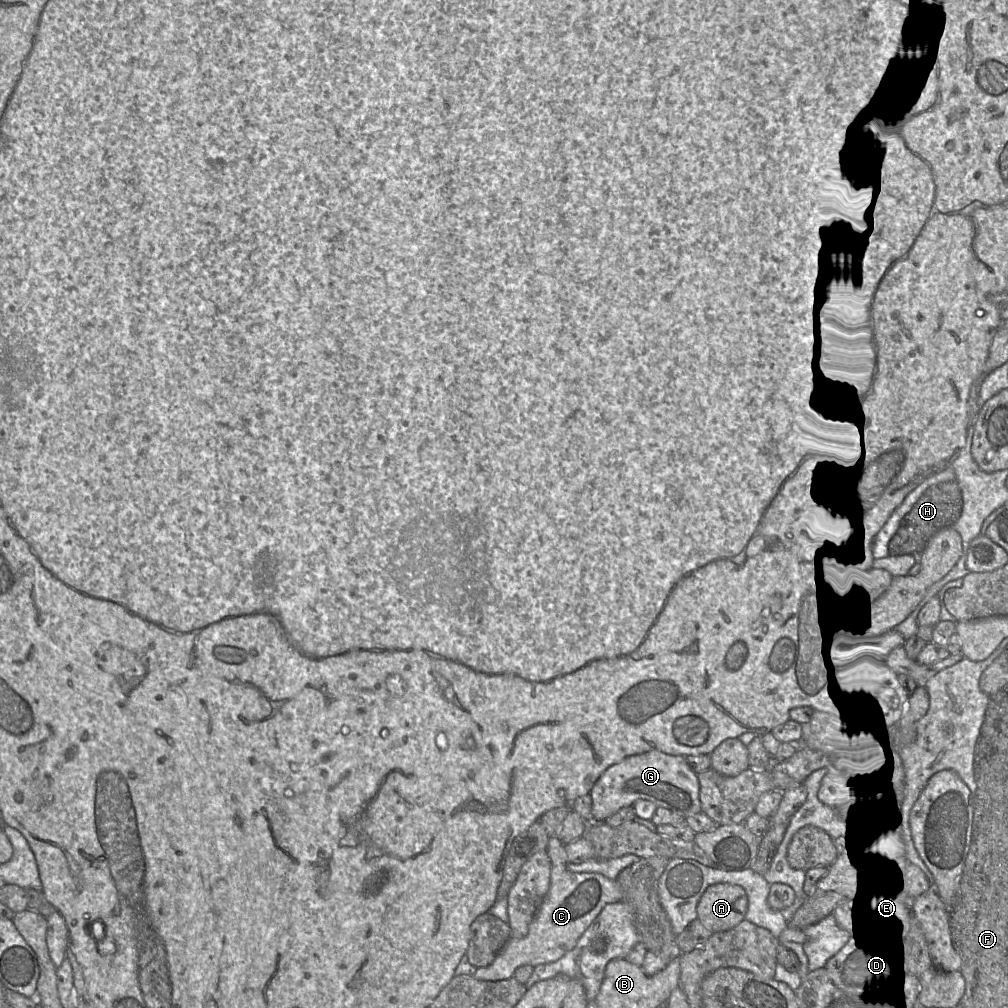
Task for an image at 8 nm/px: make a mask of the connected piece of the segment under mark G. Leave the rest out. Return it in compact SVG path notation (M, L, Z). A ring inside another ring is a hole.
M658 750L629 756L610 766L590 791L594 823L602 823L623 807L637 800L648 800L657 807L667 808L684 818L702 811L698 776L684 756L674 756Z

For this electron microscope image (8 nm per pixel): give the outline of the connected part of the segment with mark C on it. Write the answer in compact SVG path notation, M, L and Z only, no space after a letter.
M551 836L546 851L551 860L550 888L544 897L539 910L529 925L527 935L522 939L510 938L494 961L486 966L477 968L474 978L484 981L498 981L514 977L515 970L522 965L533 967L550 963L561 958L565 953L575 947L578 939L598 916L606 904L624 900L623 891L617 880L612 880L599 873L572 872L567 869L567 856L565 844L557 836Z

